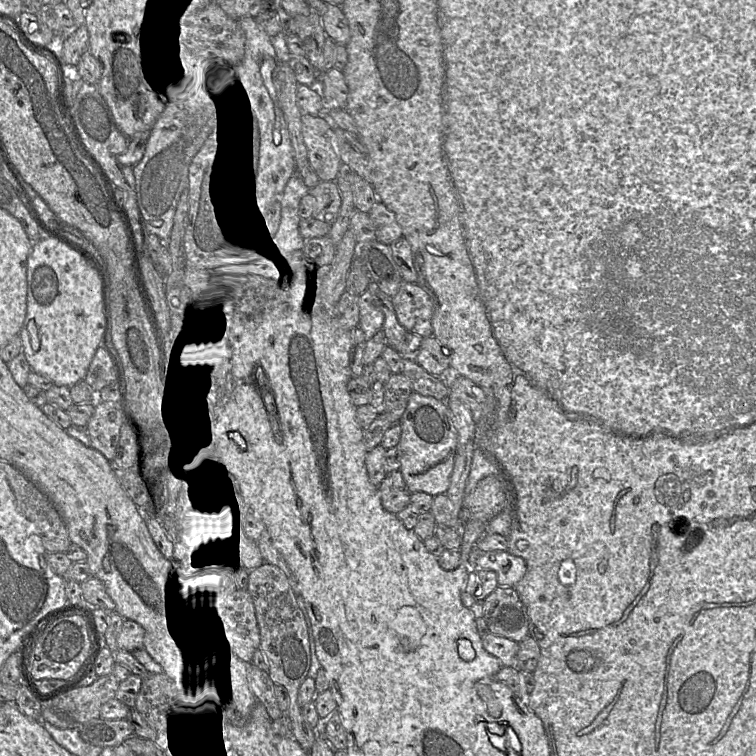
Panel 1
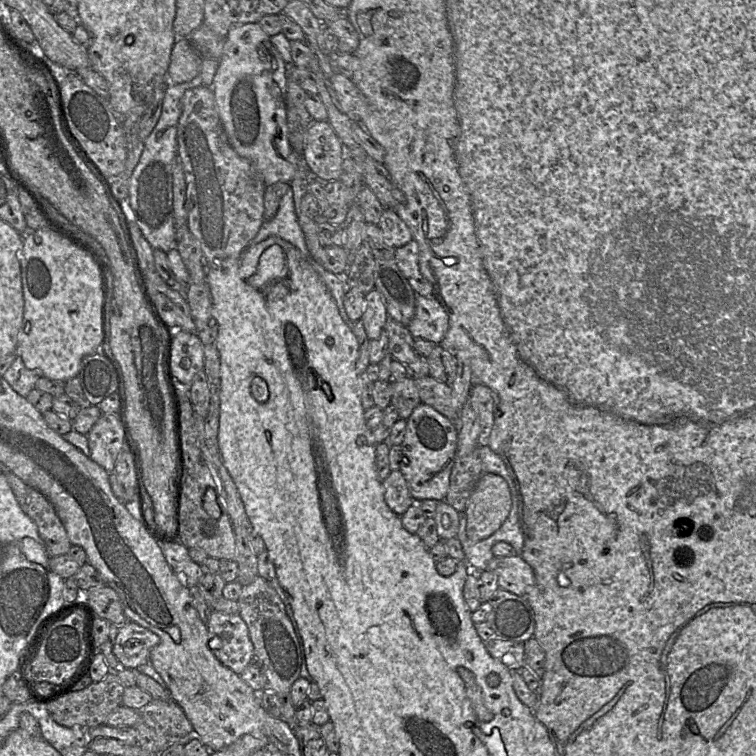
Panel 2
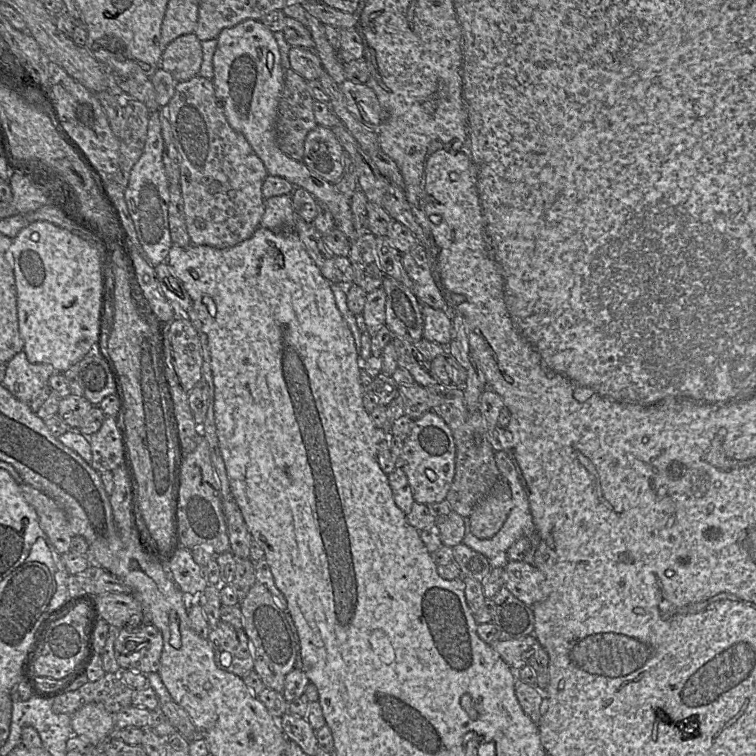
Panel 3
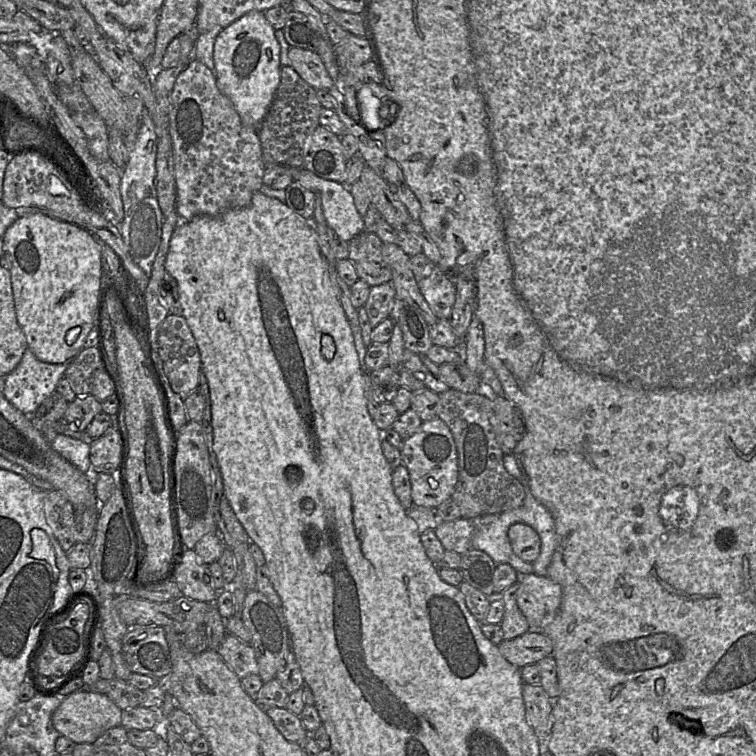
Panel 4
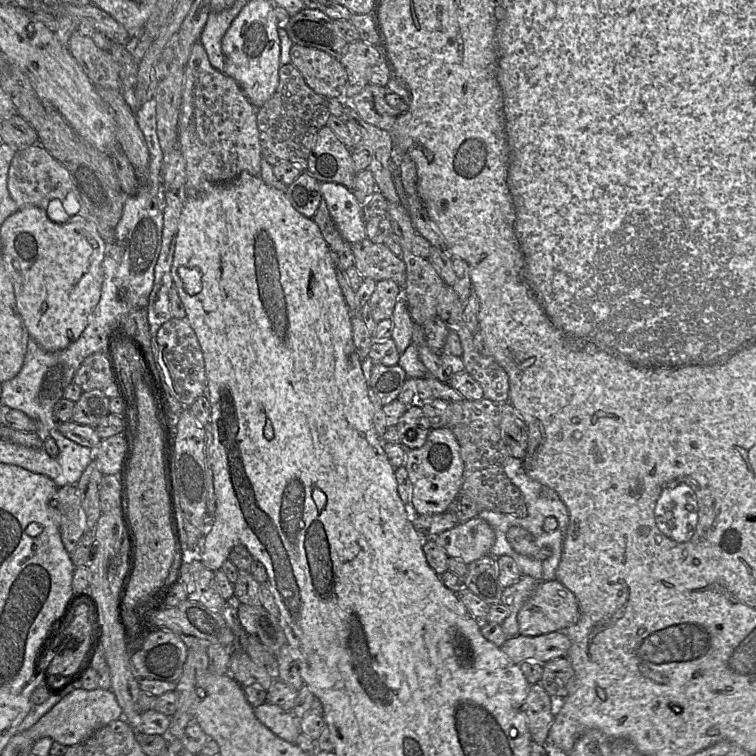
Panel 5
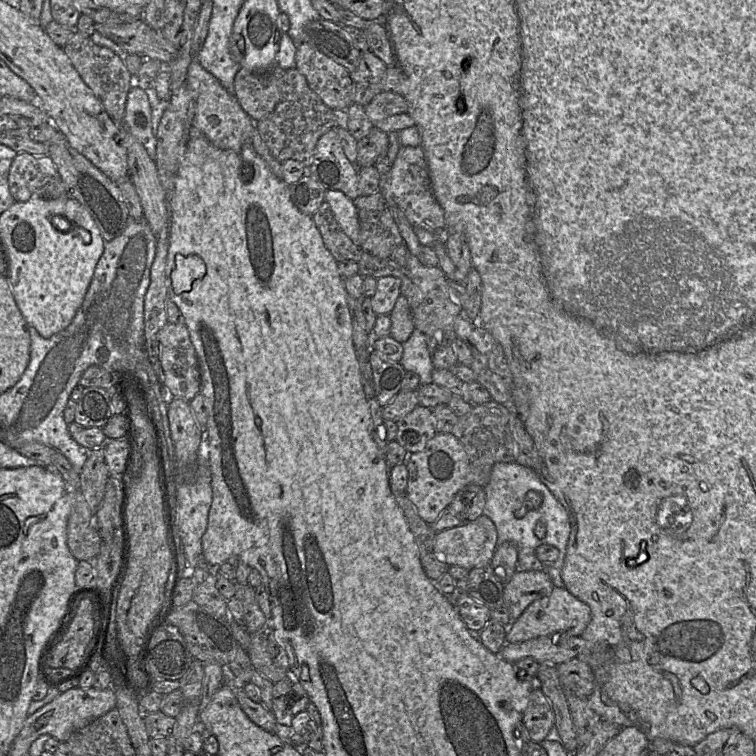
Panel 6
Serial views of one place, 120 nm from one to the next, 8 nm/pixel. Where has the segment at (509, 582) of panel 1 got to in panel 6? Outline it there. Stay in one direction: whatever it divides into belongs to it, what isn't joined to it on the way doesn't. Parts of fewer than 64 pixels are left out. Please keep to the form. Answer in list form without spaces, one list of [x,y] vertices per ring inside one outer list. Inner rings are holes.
[[[554,587],[549,596],[531,603],[521,616],[507,628],[506,642],[520,643],[554,633],[565,633],[580,636],[591,619],[591,611],[587,604],[577,599],[566,588]]]

